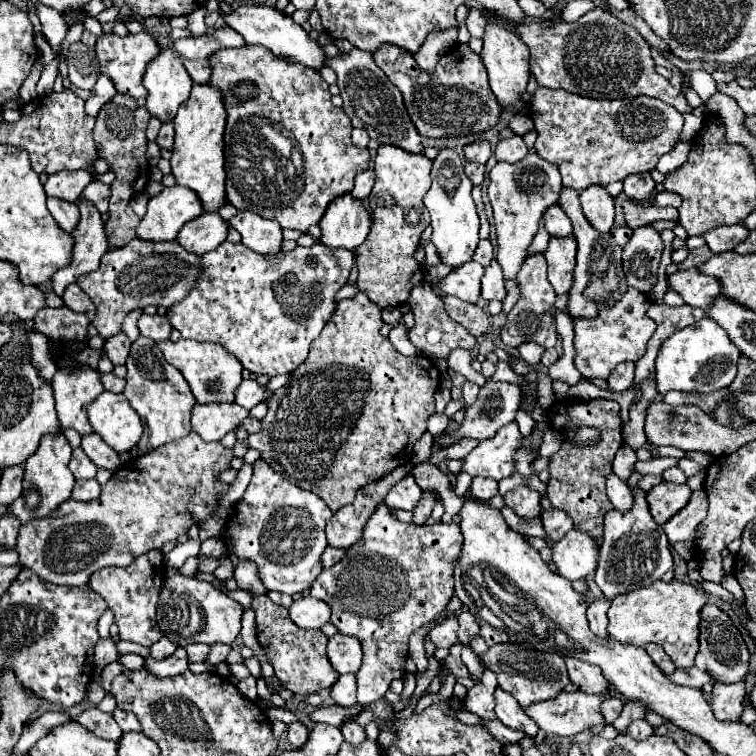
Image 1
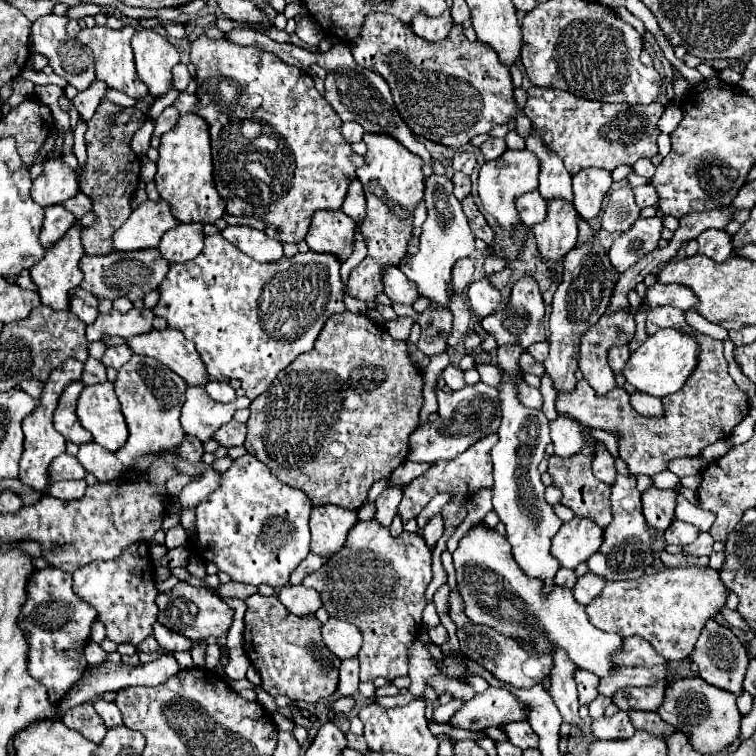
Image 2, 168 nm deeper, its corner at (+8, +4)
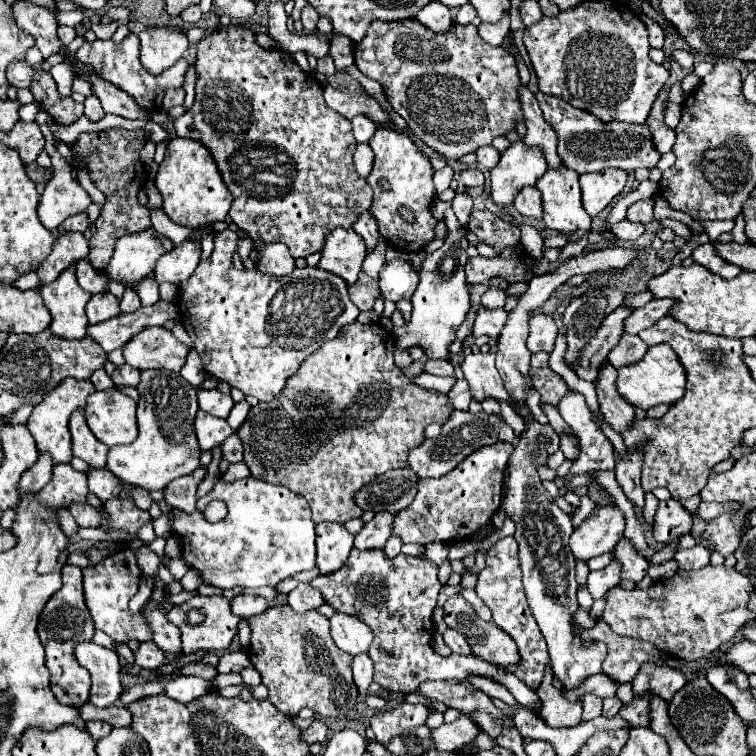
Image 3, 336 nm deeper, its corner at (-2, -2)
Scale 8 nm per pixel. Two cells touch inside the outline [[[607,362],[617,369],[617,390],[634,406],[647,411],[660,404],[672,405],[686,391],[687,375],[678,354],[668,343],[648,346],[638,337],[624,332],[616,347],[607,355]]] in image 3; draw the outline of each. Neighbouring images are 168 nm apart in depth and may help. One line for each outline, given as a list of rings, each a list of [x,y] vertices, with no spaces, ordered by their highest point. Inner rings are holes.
[[[624,332],[616,347],[609,351],[607,362],[615,369],[630,366],[642,360],[648,347],[638,335]]]
[[[668,343],[649,346],[641,361],[617,369],[617,390],[634,406],[647,411],[660,404],[672,405],[682,399],[686,391],[687,375],[678,354]]]

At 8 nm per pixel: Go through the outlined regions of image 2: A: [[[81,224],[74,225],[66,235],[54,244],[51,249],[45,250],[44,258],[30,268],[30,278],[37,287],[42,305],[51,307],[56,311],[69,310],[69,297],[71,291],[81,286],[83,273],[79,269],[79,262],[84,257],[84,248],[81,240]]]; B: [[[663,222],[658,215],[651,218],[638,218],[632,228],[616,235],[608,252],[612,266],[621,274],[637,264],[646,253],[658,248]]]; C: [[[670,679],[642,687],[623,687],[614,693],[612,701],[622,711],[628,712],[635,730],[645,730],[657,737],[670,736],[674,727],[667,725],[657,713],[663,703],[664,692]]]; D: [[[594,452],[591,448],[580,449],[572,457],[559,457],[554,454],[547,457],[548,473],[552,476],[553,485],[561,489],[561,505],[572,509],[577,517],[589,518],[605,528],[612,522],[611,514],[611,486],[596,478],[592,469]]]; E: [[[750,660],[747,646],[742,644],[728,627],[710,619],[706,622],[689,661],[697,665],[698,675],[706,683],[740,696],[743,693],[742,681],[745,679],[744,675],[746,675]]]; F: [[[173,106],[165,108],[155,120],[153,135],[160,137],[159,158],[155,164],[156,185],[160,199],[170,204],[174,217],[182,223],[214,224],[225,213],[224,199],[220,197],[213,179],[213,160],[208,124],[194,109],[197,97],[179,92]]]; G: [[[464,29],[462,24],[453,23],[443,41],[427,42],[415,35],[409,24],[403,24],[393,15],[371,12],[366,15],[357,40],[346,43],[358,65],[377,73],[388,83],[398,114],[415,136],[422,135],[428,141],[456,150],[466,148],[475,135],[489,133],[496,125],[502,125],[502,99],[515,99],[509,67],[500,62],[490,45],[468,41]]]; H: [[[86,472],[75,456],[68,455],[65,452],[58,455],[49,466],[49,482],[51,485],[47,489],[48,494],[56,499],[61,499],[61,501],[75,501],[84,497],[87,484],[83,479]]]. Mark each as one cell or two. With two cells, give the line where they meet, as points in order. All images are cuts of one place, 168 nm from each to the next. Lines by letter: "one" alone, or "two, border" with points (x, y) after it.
A: one
B: one
C: two, border (628, 712), (631, 709), (656, 712)
D: one
E: one
F: two, border (173, 105), (178, 111), (178, 119), (172, 127), (159, 136)
G: one
H: two, border (82, 480), (80, 478), (67, 479), (50, 483)

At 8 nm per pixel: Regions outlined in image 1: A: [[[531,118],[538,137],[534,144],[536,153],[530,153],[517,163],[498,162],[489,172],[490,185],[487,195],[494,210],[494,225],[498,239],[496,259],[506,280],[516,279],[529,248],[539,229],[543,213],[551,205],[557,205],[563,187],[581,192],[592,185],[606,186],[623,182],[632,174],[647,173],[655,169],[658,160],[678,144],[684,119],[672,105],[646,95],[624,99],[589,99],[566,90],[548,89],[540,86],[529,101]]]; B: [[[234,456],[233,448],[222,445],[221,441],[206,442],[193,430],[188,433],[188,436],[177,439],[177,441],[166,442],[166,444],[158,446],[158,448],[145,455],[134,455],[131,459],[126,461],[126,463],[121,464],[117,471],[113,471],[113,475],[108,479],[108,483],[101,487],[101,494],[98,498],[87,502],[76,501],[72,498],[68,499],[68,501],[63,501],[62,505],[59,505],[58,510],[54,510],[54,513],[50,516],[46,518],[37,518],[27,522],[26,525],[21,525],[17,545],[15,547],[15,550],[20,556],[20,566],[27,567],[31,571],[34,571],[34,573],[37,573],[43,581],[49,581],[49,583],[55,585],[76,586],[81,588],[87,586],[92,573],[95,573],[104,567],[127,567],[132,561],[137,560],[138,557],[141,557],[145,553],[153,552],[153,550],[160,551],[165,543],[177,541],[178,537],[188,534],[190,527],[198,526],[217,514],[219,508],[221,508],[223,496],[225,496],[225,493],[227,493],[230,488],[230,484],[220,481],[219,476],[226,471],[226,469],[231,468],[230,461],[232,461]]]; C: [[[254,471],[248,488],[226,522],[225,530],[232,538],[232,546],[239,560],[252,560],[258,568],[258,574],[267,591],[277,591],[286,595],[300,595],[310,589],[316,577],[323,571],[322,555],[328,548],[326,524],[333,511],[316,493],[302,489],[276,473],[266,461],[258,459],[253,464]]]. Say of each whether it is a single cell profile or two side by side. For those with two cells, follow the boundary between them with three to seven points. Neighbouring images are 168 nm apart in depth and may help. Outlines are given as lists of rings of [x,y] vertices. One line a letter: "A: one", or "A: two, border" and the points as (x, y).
A: two, border (535, 153), (552, 162), (557, 167), (563, 186)
B: one
C: one

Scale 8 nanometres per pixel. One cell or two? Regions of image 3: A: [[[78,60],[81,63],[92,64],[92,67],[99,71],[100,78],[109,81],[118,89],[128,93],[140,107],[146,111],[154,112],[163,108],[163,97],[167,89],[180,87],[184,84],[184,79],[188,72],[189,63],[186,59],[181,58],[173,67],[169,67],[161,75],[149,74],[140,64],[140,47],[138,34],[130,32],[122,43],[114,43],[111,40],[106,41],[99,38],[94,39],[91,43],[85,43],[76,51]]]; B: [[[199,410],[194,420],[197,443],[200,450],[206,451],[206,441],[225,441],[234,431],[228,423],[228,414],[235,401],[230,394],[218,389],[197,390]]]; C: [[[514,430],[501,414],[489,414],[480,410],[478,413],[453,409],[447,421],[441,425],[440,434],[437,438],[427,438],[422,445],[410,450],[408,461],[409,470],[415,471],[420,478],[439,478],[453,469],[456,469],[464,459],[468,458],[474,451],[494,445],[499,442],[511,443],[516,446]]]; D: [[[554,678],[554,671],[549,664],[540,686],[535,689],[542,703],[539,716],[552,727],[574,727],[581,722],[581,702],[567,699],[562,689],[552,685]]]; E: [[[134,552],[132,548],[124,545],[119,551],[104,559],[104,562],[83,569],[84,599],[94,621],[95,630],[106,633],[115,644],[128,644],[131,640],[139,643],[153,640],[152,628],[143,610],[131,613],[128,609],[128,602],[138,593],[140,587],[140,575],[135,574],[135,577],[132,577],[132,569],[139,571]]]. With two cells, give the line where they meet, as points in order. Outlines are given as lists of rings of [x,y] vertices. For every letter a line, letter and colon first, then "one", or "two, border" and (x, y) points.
A: one
B: two, border (199, 410), (202, 409), (210, 414), (226, 419)
C: one
D: one
E: one

